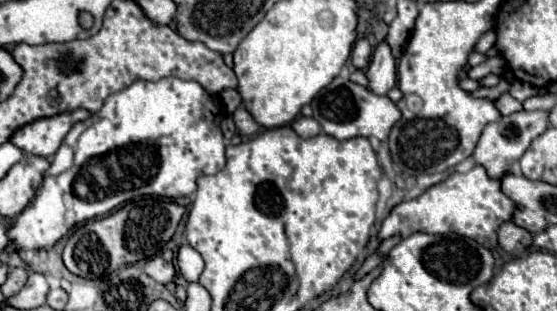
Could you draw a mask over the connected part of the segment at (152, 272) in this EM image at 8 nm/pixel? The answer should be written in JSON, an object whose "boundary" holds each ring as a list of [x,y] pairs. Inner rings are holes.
{"boundary":[[[153,257],[153,259],[147,261],[147,265],[145,265],[145,273],[147,273],[149,277],[153,277],[155,281],[167,285],[169,281],[175,279],[175,265],[169,263],[169,261],[165,261],[163,257]]]}

